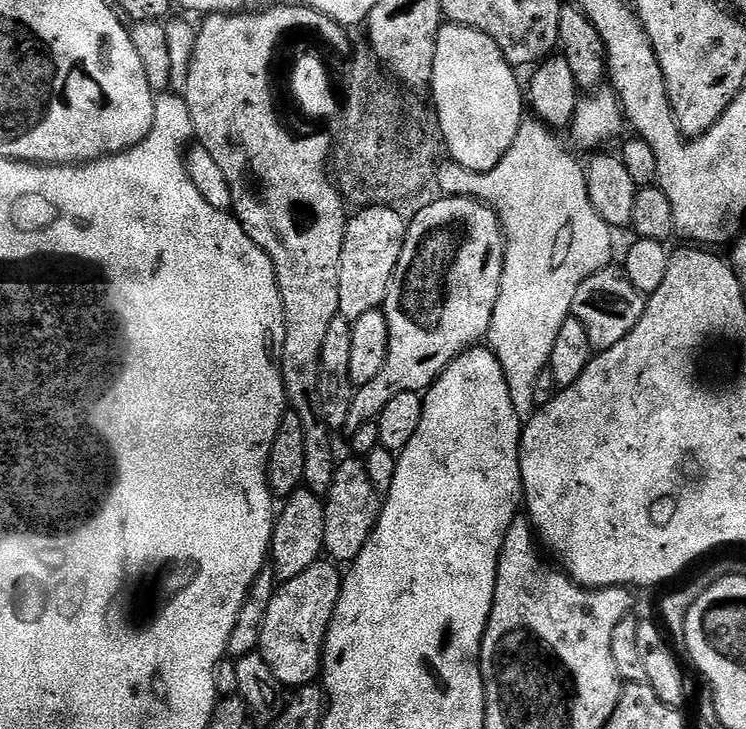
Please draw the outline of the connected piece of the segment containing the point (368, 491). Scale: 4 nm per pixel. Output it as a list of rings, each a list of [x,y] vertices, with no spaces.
[[[360,458],[351,459],[341,459],[337,463],[334,482],[324,500],[324,551],[333,561],[344,566],[351,565],[358,558],[358,554],[362,554],[362,546],[366,546],[370,534],[376,529],[382,507],[381,493],[376,491],[374,482],[370,480],[367,463]]]

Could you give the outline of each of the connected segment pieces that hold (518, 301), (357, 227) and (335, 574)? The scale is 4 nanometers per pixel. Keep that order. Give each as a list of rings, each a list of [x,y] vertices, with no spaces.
[[[536,118],[525,119],[518,134],[514,134],[514,142],[506,154],[502,154],[502,162],[494,166],[494,170],[475,172],[466,170],[451,158],[437,163],[434,177],[438,186],[446,196],[472,196],[483,204],[490,204],[504,228],[504,269],[502,270],[502,286],[498,294],[498,306],[494,306],[494,318],[488,327],[487,347],[500,360],[506,380],[510,386],[510,396],[514,402],[514,410],[527,418],[536,411],[534,402],[534,386],[538,386],[538,374],[548,367],[550,350],[554,350],[554,342],[558,338],[558,330],[562,330],[562,322],[572,316],[574,294],[578,294],[578,286],[590,278],[592,272],[609,267],[612,260],[613,229],[594,210],[588,193],[588,174],[583,163],[579,164],[564,149],[564,144],[555,136],[549,125]]]
[[[373,204],[361,207],[348,221],[338,278],[338,306],[340,315],[347,320],[362,318],[362,314],[370,314],[375,308],[383,309],[408,233],[408,220],[399,210],[396,206]]]
[[[321,558],[314,566],[302,570],[302,574],[283,581],[274,598],[270,598],[270,610],[266,610],[266,622],[262,622],[258,651],[285,689],[295,690],[321,679],[324,643],[340,597],[342,572],[339,570],[335,563]]]

